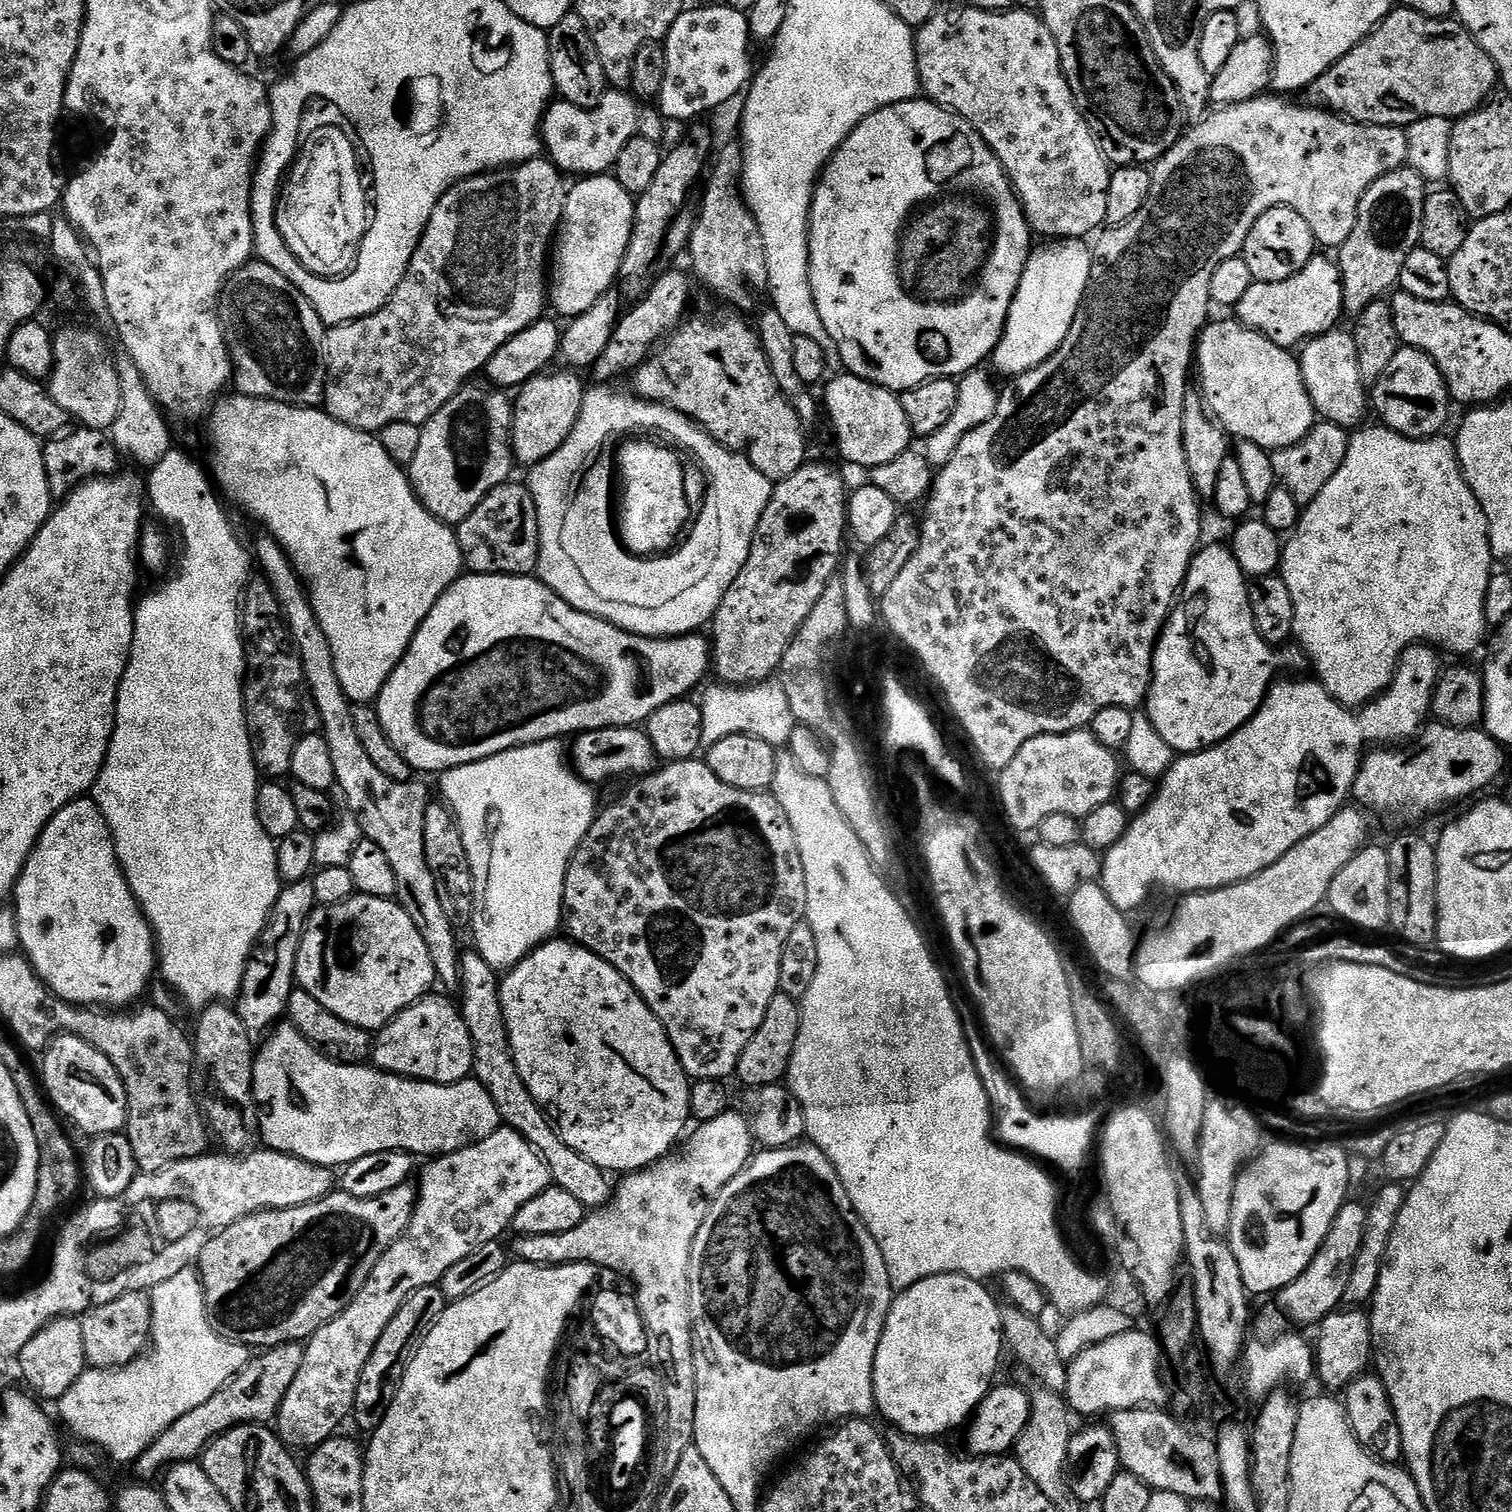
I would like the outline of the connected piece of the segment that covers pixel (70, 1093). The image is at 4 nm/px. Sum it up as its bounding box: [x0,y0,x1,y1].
[42,1036,128,1138]

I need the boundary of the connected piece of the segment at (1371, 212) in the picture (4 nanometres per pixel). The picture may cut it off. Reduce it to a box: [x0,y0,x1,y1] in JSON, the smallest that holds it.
[1338,166,1429,317]

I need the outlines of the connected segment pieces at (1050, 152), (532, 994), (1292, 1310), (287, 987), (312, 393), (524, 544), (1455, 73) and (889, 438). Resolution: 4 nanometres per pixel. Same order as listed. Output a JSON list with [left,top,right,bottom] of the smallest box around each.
[[915,6,1113,240],[500,938,690,1174],[1275,1202,1368,1325],[234,879,317,1042],[218,258,328,408],[455,482,540,576],[1306,6,1498,128],[822,374,913,470]]

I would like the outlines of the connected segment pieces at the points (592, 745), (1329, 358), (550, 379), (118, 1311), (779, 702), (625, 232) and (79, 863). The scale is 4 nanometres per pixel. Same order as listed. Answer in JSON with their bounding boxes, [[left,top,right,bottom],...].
[[570,726,658,786],[1298,330,1370,430],[512,370,586,466],[79,1292,152,1368],[700,680,797,748],[550,174,636,318],[15,800,157,1010]]

